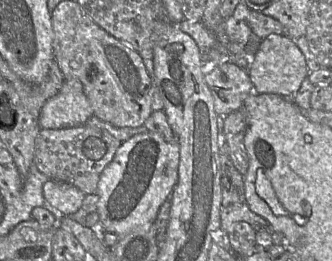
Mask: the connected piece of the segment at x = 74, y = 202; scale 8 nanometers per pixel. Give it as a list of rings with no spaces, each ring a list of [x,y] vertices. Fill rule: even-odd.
[[[48,179],[43,185],[43,194],[58,220],[62,216],[71,216],[82,208],[86,196],[77,187],[52,179]]]

